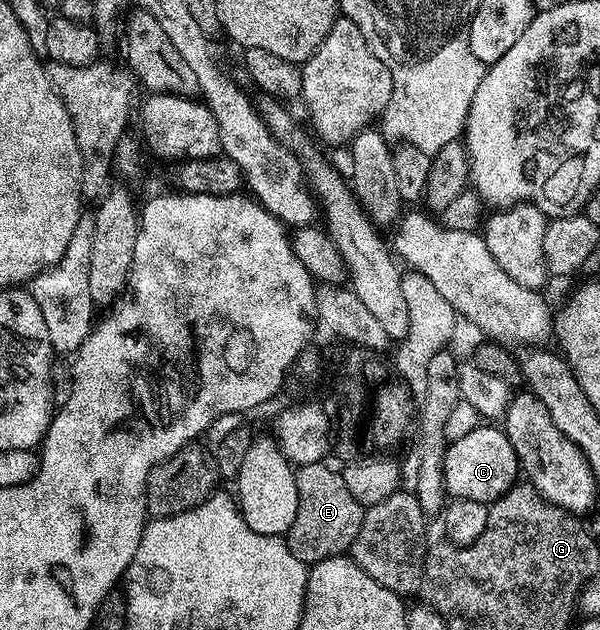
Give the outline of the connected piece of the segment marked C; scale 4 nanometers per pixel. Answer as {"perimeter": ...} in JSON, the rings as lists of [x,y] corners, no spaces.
{"perimeter":[[[479,426],[471,430],[463,438],[452,441],[446,447],[445,456],[441,459],[441,474],[445,479],[446,493],[455,500],[470,500],[490,505],[497,500],[507,489],[512,488],[519,480],[519,465],[517,455],[511,446],[504,430],[497,426]]]}

